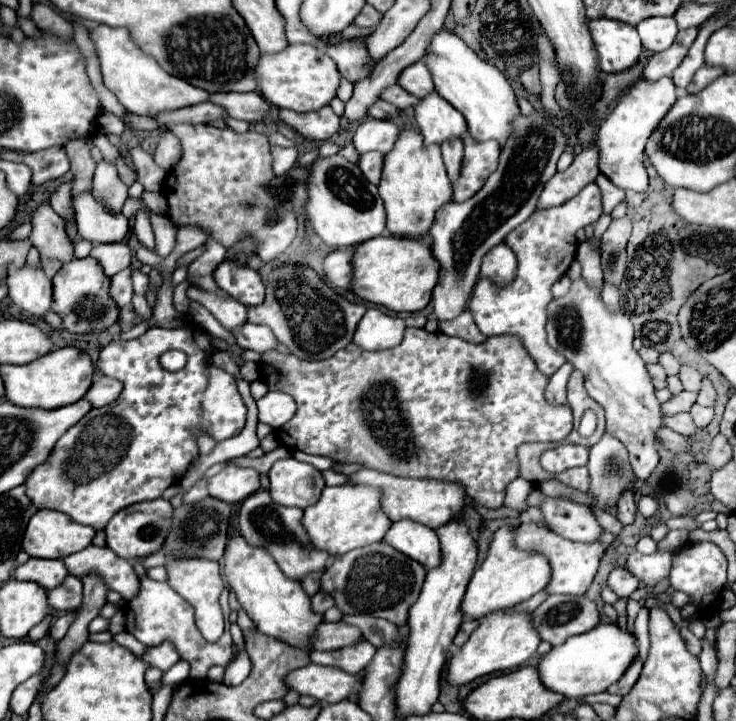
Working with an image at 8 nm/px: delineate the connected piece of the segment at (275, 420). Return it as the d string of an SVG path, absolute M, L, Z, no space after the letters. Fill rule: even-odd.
M269 390L263 398L257 400L259 408L259 422L269 424L271 428L279 430L285 422L289 422L295 414L295 400L279 390Z

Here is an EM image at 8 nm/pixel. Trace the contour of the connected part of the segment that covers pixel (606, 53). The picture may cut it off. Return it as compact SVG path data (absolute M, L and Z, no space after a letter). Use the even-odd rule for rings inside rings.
M589 20L589 30L599 52L599 66L603 72L623 72L629 70L639 54L641 40L633 26L615 20Z

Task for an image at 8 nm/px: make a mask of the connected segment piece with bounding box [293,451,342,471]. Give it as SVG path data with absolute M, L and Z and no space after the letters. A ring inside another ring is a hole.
M299 451L294 452L293 456L299 461L310 463L319 471L332 470L335 465L342 464L328 457L309 455Z

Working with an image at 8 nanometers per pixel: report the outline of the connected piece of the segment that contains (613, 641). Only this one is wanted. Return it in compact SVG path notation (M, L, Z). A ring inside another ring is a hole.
M599 624L595 630L567 638L567 642L553 646L547 654L541 656L537 672L541 684L551 692L557 692L565 698L583 698L589 694L605 692L611 684L623 676L629 662L637 656L635 636L617 624Z

